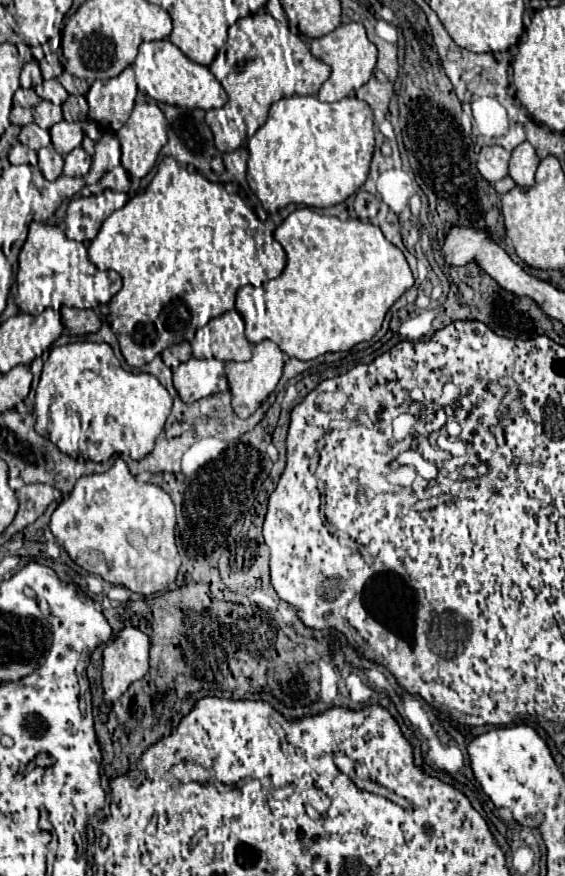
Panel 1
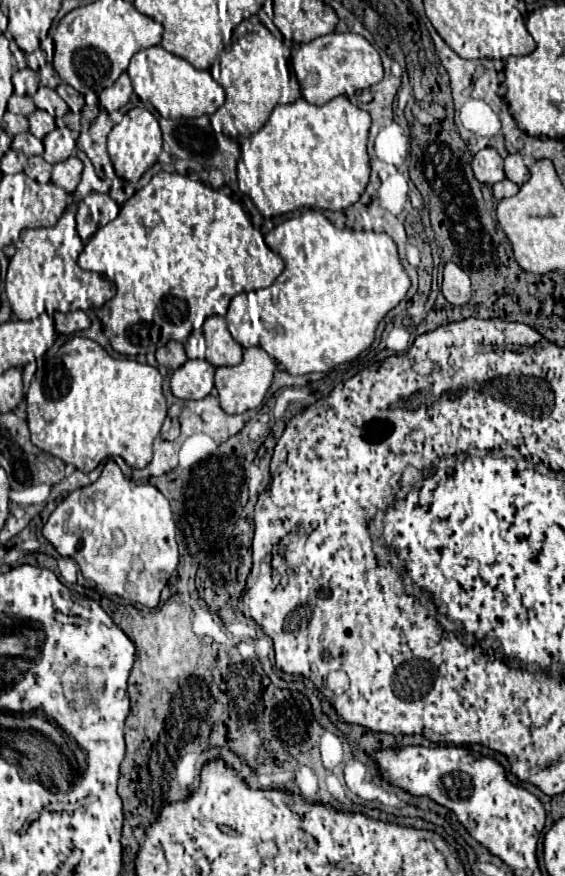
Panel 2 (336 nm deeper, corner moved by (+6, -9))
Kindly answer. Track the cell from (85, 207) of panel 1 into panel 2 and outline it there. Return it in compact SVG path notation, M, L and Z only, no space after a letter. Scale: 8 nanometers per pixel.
M90 193L80 201L76 213L76 229L80 239L86 243L96 233L96 229L115 219L119 211L120 206L110 195Z

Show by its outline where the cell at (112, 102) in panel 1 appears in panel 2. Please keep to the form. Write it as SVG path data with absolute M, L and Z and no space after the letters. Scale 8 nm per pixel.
M122 73L112 87L108 87L100 93L100 103L102 103L102 107L106 107L108 113L112 113L112 111L124 107L130 101L130 95L132 95L130 77L128 77L128 73Z

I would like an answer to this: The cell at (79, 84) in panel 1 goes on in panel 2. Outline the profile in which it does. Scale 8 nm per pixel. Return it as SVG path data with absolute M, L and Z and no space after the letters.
M60 83L56 91L68 103L70 111L74 113L80 113L82 111L82 107L85 105L84 97L74 87L70 87L68 83Z

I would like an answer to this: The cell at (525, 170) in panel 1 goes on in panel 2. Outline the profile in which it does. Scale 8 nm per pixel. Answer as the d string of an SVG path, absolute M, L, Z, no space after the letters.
M512 153L512 155L508 155L508 157L504 159L504 171L506 171L506 177L508 177L510 181L514 181L516 185L522 185L522 183L528 181L528 177L530 177L530 171L528 171L528 167L524 165L520 153Z

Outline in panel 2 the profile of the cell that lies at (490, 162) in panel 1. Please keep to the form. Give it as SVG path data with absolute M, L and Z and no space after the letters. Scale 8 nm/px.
M484 147L482 151L478 151L474 155L474 161L472 161L472 169L474 169L474 175L480 183L484 185L494 185L498 181L504 179L504 169L502 169L502 157L498 155L496 149L492 147Z

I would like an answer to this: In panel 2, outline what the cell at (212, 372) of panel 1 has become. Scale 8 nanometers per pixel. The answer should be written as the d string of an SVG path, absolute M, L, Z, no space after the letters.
M190 359L174 371L170 386L178 399L204 399L214 387L214 367L204 359Z

